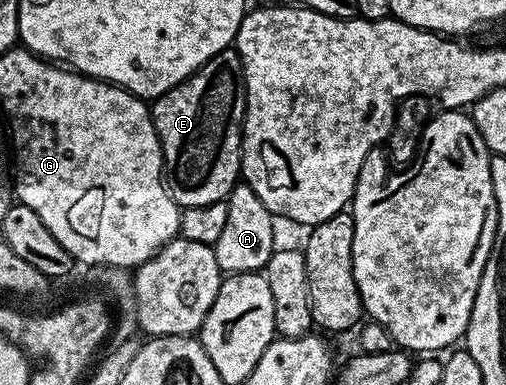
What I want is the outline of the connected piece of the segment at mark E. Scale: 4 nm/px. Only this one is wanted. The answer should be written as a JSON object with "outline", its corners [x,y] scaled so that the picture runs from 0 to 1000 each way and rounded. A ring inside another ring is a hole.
{"outline":[[[466,130],[433,135],[372,205],[310,249],[298,296],[318,369],[326,486],[350,535],[364,543],[451,517],[453,494],[468,483],[476,455],[476,335],[484,325],[484,192]]]}

